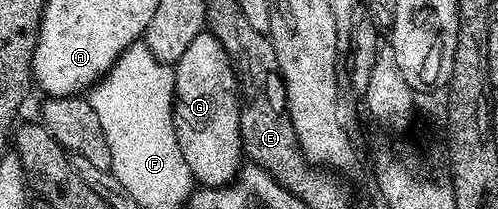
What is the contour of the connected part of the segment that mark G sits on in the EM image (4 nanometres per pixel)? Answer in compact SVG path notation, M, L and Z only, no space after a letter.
M203 30L200 35L193 37L193 42L185 48L185 53L173 65L173 85L175 87L175 132L177 133L177 145L181 149L181 157L185 157L185 165L189 165L191 178L196 184L207 187L224 187L227 183L234 183L240 167L244 166L245 159L243 153L243 142L241 141L241 129L239 128L239 83L235 79L235 71L231 67L229 57L217 41L217 37L212 35L210 30Z

